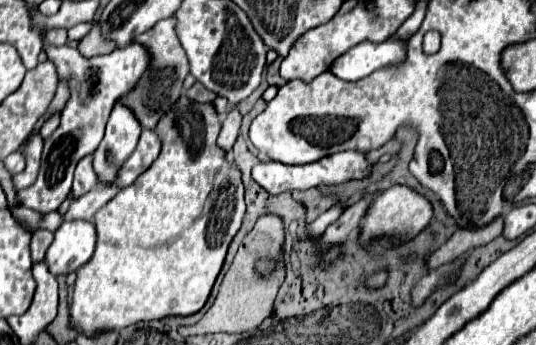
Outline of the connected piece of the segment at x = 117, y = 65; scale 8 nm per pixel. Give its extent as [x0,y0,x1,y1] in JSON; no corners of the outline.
[18,42,150,214]

